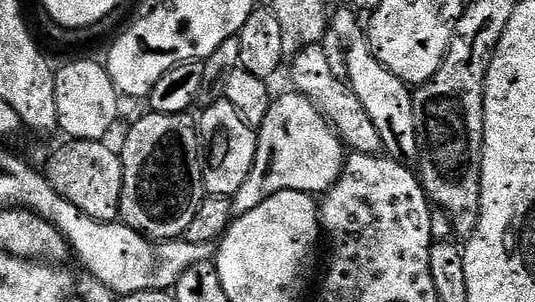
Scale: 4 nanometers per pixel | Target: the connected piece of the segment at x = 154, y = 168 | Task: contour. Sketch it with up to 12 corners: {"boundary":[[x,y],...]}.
{"boundary":[[145,115],[119,147],[120,222],[177,241],[206,198],[189,115]]}

